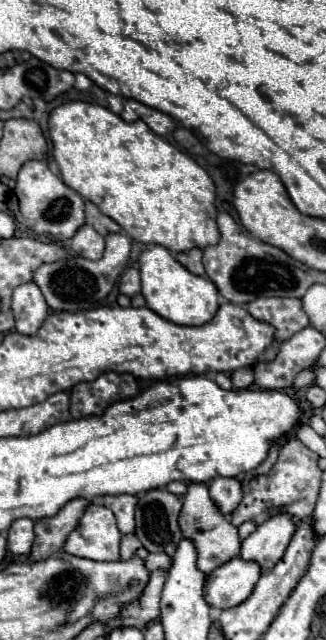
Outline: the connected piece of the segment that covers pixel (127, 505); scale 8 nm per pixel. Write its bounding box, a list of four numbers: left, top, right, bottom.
[104,495,138,533]

